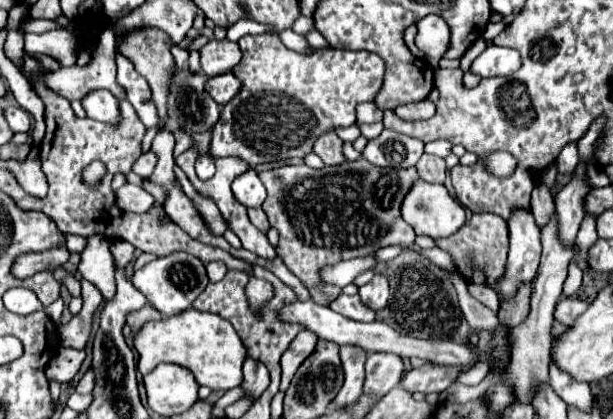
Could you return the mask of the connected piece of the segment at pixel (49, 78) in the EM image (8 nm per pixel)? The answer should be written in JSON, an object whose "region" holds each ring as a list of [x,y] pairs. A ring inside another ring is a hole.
{"region":[[[108,24],[104,28],[104,32],[100,32],[98,38],[98,48],[96,48],[96,56],[94,60],[80,68],[80,66],[70,66],[70,68],[60,68],[56,72],[46,72],[46,74],[34,74],[32,80],[40,80],[46,88],[54,90],[54,94],[62,94],[68,102],[74,100],[82,100],[90,90],[98,90],[98,88],[106,88],[110,90],[118,100],[124,100],[124,90],[118,86],[116,82],[116,66],[114,66],[114,54],[116,54],[116,36],[114,36],[114,26]]]}

